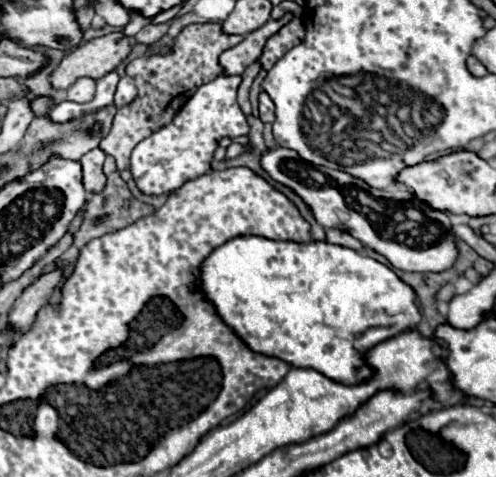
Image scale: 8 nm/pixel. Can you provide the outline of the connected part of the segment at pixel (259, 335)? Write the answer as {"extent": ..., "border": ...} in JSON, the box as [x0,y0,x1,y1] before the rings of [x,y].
{"extent":[202,237,422,385],"border":[[[236,237],[236,239],[230,239],[222,247],[214,249],[210,253],[210,257],[206,257],[206,261],[202,263],[202,291],[216,305],[216,311],[224,319],[224,323],[230,325],[238,333],[238,337],[252,351],[262,353],[262,355],[270,355],[270,357],[278,357],[278,359],[290,363],[292,367],[314,369],[314,371],[326,375],[328,379],[332,379],[336,383],[342,383],[342,385],[358,385],[358,383],[370,379],[374,371],[366,363],[366,353],[374,345],[378,345],[378,343],[382,343],[382,341],[386,341],[386,339],[390,339],[390,337],[394,337],[394,335],[418,325],[420,319],[422,319],[422,313],[420,313],[420,309],[416,305],[414,289],[408,283],[404,283],[390,267],[386,267],[384,263],[380,263],[380,261],[376,261],[372,257],[360,255],[354,249],[348,249],[348,247],[342,247],[342,245],[332,245],[328,241],[294,243],[294,241],[270,241],[270,239],[264,239],[264,237]]]}

